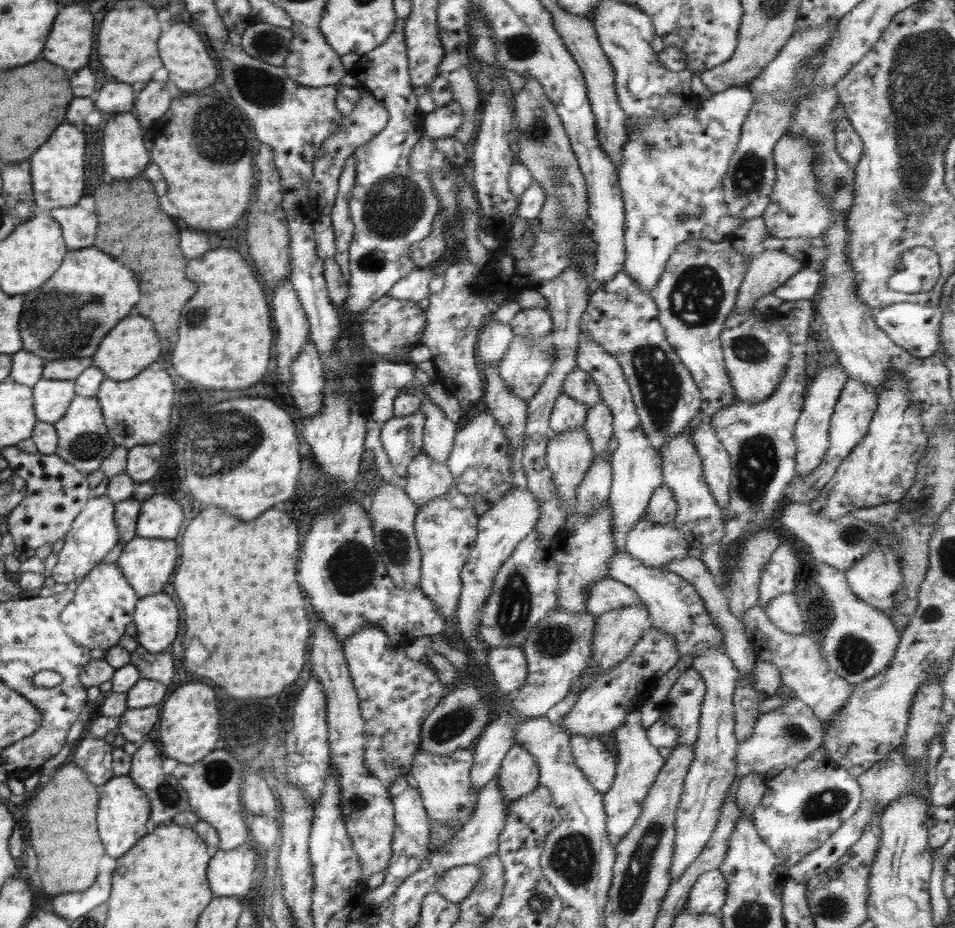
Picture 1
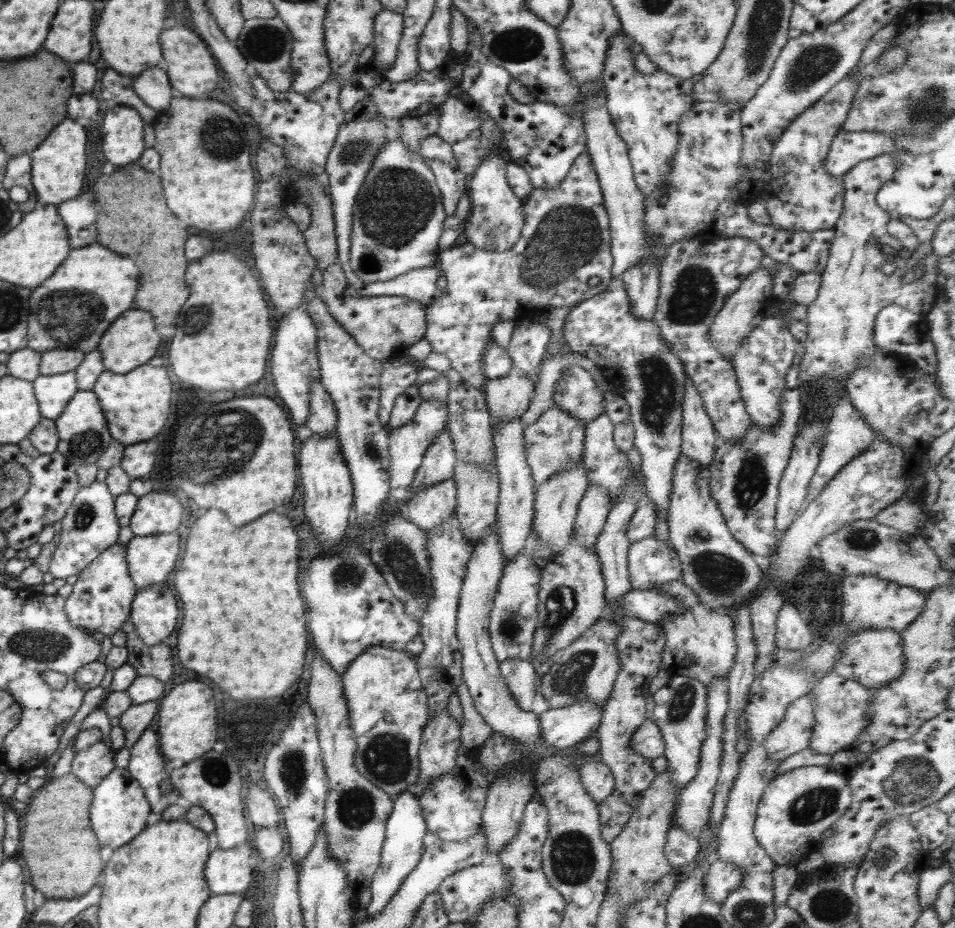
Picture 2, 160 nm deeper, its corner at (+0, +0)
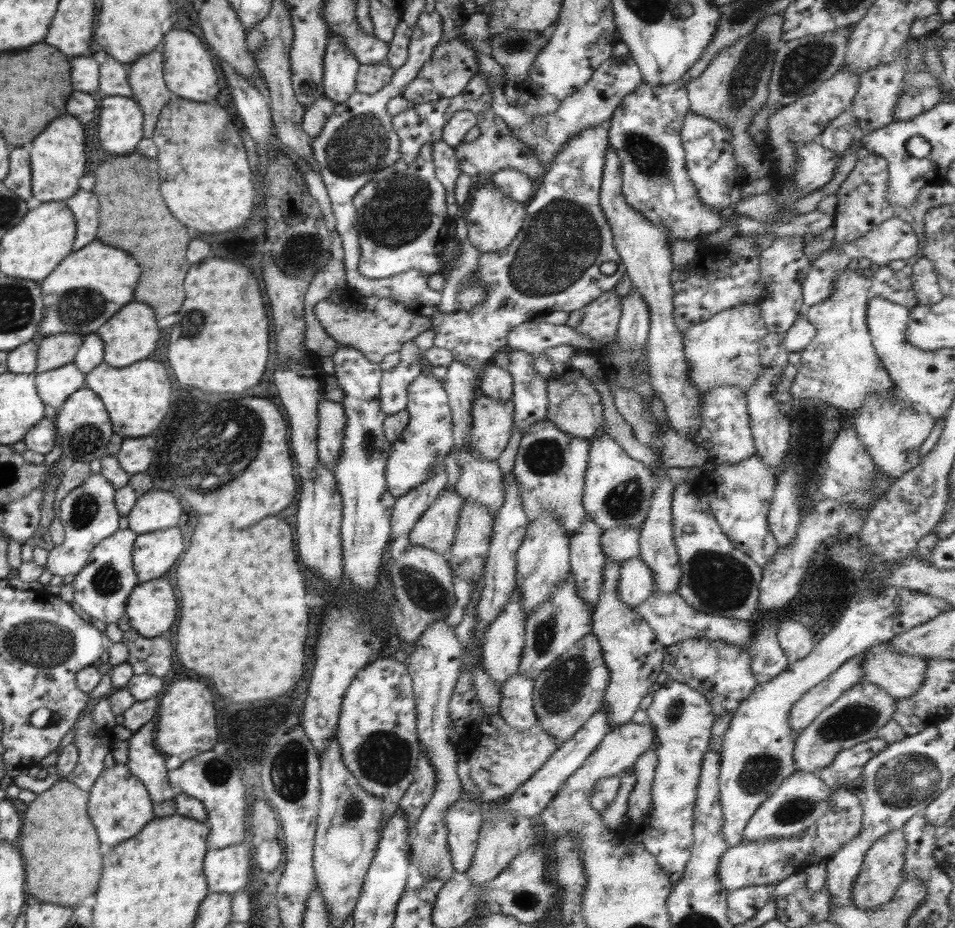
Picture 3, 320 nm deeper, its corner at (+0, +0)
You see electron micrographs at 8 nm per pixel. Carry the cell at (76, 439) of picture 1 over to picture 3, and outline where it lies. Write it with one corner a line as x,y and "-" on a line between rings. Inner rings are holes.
86,386
71,394
57,410
55,426
62,441
62,455
74,461
90,463
107,454
107,444
115,433
102,399

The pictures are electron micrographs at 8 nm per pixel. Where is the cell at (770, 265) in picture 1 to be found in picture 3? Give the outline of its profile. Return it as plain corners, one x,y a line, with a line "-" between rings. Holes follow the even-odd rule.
755,300
755,302
733,306
714,314
710,320
689,326
689,329
683,332
684,357
690,366
692,383
698,387
698,395
702,397
702,402
704,397
708,395
708,391
722,385
738,387
738,389
742,389
742,393
746,394
754,387
756,379
760,377
762,364
760,364
759,347
762,338
768,334
768,330
758,307
758,302
759,300

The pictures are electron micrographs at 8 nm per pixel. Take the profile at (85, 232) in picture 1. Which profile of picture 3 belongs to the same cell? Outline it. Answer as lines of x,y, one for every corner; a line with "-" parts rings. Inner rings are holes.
78,189
65,203
71,208
77,222
76,242
74,250
80,250
82,246
96,240
96,228
98,228
98,200
92,192

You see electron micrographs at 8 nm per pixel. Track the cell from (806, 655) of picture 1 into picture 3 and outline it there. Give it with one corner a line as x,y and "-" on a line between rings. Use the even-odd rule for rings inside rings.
864,680
846,690
795,738
793,759
796,770
818,772
828,766
842,749
853,748
859,742
866,742
876,737
878,730
894,714
895,701
895,698
886,694
879,686

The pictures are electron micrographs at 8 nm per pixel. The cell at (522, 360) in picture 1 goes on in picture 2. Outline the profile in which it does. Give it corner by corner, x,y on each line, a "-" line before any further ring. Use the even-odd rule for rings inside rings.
514,366
506,377
487,380
482,391
488,407
485,415
492,421
493,432
498,419
516,419
526,412
535,395
536,382
526,373
514,369

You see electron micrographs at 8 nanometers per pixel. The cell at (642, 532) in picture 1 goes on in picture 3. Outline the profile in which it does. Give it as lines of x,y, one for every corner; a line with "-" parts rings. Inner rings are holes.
634,556
621,564
618,596
636,610
653,593
654,581
653,570
639,556

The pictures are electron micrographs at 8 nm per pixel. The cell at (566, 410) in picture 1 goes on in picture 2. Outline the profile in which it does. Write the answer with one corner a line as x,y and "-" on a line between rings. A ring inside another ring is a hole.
552,407
538,421
524,428
524,448
527,463
530,465
532,479
536,488
550,481
559,470
583,462
586,423
578,421
566,411

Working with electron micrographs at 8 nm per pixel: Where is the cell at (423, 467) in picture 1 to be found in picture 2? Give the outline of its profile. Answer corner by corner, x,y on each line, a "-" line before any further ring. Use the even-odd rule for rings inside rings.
448,479
436,485
418,489
411,498
399,506
399,509
410,522
426,534
450,518
456,507
456,484
453,479

